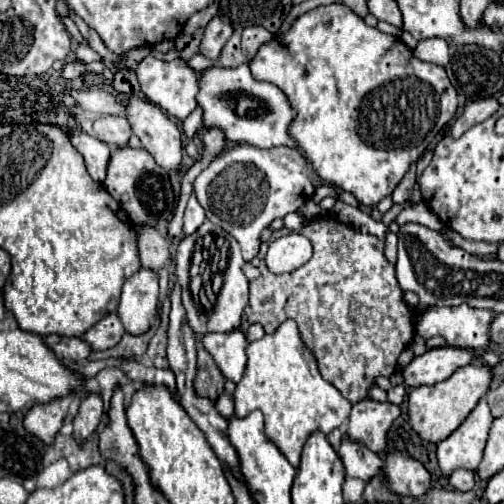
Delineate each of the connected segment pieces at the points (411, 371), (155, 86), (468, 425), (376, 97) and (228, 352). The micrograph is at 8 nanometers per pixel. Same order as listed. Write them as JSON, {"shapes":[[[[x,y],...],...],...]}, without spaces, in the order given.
{"shapes":[[[[457,347],[429,349],[423,355],[415,357],[403,369],[405,387],[433,385],[433,383],[445,381],[455,369],[469,365],[471,361],[473,361],[473,355],[467,349],[457,349]]],[[[147,55],[137,67],[137,79],[141,83],[141,93],[145,95],[145,99],[159,105],[165,113],[169,113],[171,117],[177,117],[181,121],[197,107],[195,97],[199,93],[199,77],[203,73],[205,71],[191,69],[189,63],[183,59],[175,59],[175,61],[167,63],[167,61],[155,59],[153,55]]],[[[483,397],[479,405],[475,405],[475,409],[467,415],[463,425],[459,425],[459,429],[455,429],[447,439],[437,443],[437,461],[443,475],[449,475],[457,467],[469,471],[477,469],[483,457],[491,421],[493,417],[487,399]]],[[[339,3],[321,5],[321,7],[315,7],[313,11],[307,11],[305,15],[301,15],[291,25],[289,33],[285,33],[281,37],[275,37],[271,43],[263,45],[249,67],[251,67],[251,73],[253,73],[255,79],[275,83],[289,97],[291,105],[297,109],[297,119],[291,123],[289,133],[295,137],[299,149],[305,151],[305,155],[309,157],[309,161],[315,167],[315,171],[319,173],[319,177],[329,181],[335,187],[341,187],[341,189],[353,193],[355,199],[359,203],[363,203],[365,207],[375,207],[381,199],[385,199],[385,197],[389,197],[393,193],[395,185],[399,185],[399,181],[403,179],[403,175],[407,173],[411,163],[415,163],[421,157],[421,153],[433,141],[433,135],[437,135],[453,119],[453,115],[457,111],[457,93],[455,93],[455,87],[451,85],[451,81],[449,81],[443,67],[419,61],[417,57],[413,57],[411,49],[407,45],[403,45],[403,41],[399,37],[381,33],[377,27],[365,25],[365,21],[359,15],[355,15],[349,7],[339,5]]],[[[235,329],[235,333],[205,333],[201,337],[201,343],[213,355],[215,363],[227,379],[237,383],[243,377],[247,363],[247,341],[241,329]]]]}

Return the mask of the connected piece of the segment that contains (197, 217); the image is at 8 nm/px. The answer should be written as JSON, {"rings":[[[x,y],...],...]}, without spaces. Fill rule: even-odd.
{"rings":[[[193,195],[193,197],[189,199],[189,203],[187,203],[183,221],[185,221],[185,223],[183,223],[183,233],[185,233],[185,235],[191,235],[193,231],[197,231],[197,229],[201,227],[201,223],[205,221],[205,211],[203,211],[203,207],[199,205],[199,201],[197,201],[195,195]]]}

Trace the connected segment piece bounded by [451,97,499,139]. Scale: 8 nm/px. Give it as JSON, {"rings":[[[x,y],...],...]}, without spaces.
{"rings":[[[489,97],[489,99],[479,99],[479,101],[473,101],[469,103],[463,113],[455,119],[453,127],[451,127],[451,135],[457,139],[461,137],[467,129],[471,129],[473,125],[477,123],[483,123],[485,119],[489,119],[495,111],[499,109],[499,101],[495,97]]]}

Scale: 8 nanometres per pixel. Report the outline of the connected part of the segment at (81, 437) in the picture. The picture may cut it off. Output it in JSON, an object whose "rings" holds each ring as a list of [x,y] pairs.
{"rings":[[[89,393],[87,397],[83,397],[79,401],[79,409],[77,415],[73,419],[73,427],[75,427],[75,439],[79,443],[87,441],[91,437],[91,433],[97,429],[99,419],[103,415],[103,401],[97,393]]]}

